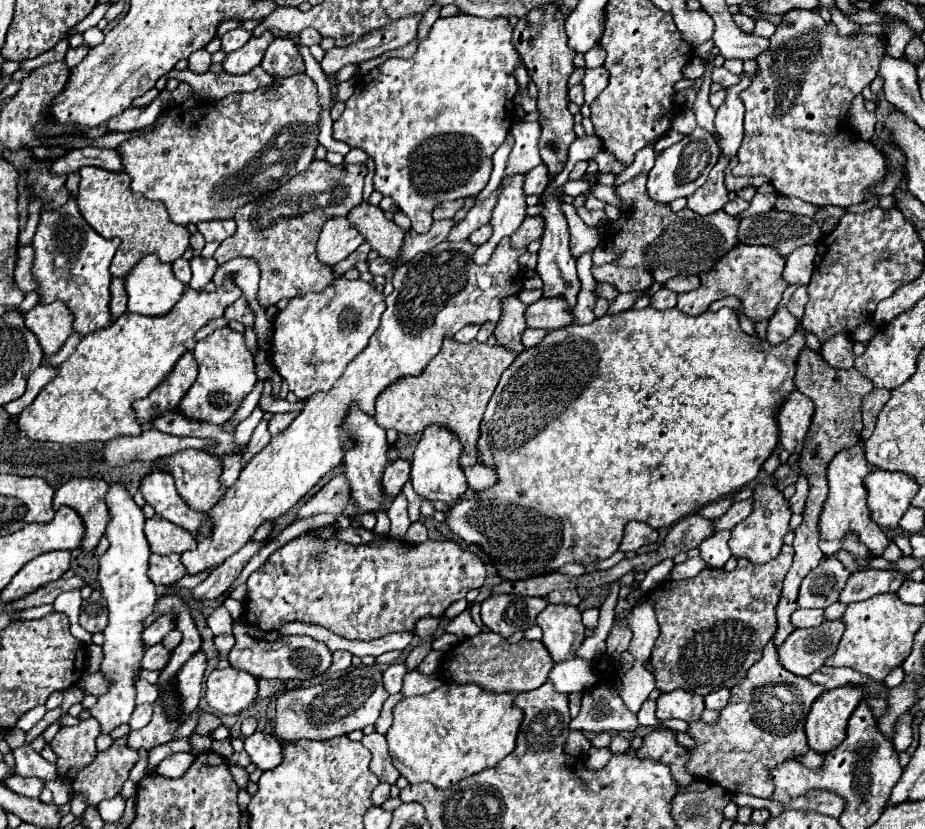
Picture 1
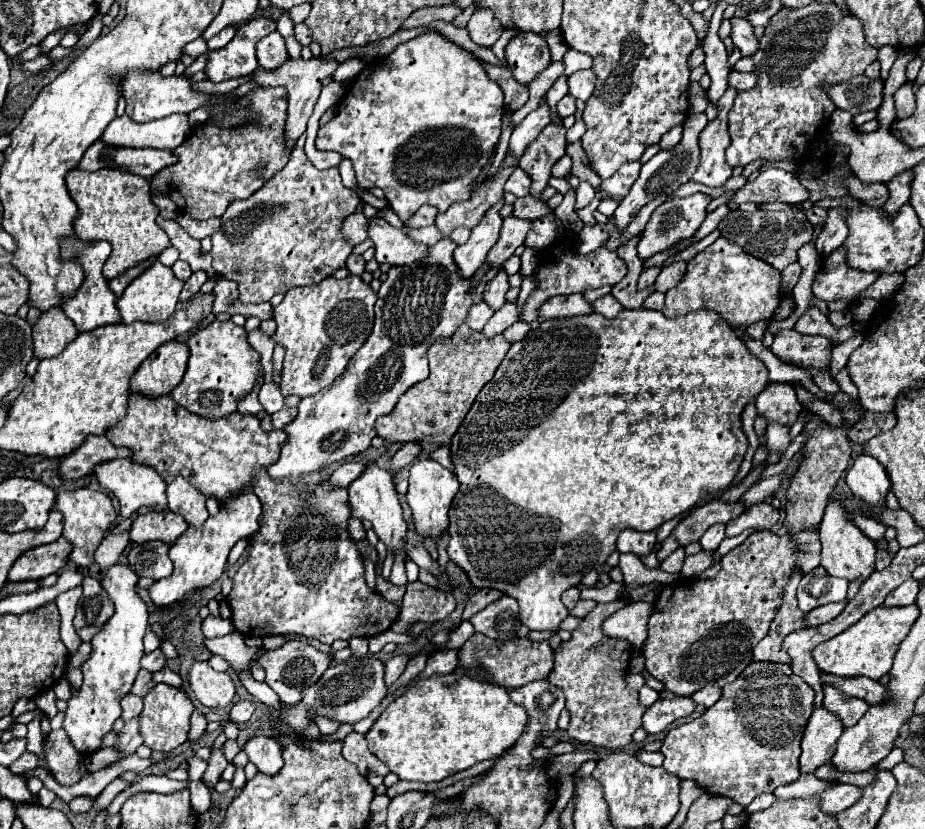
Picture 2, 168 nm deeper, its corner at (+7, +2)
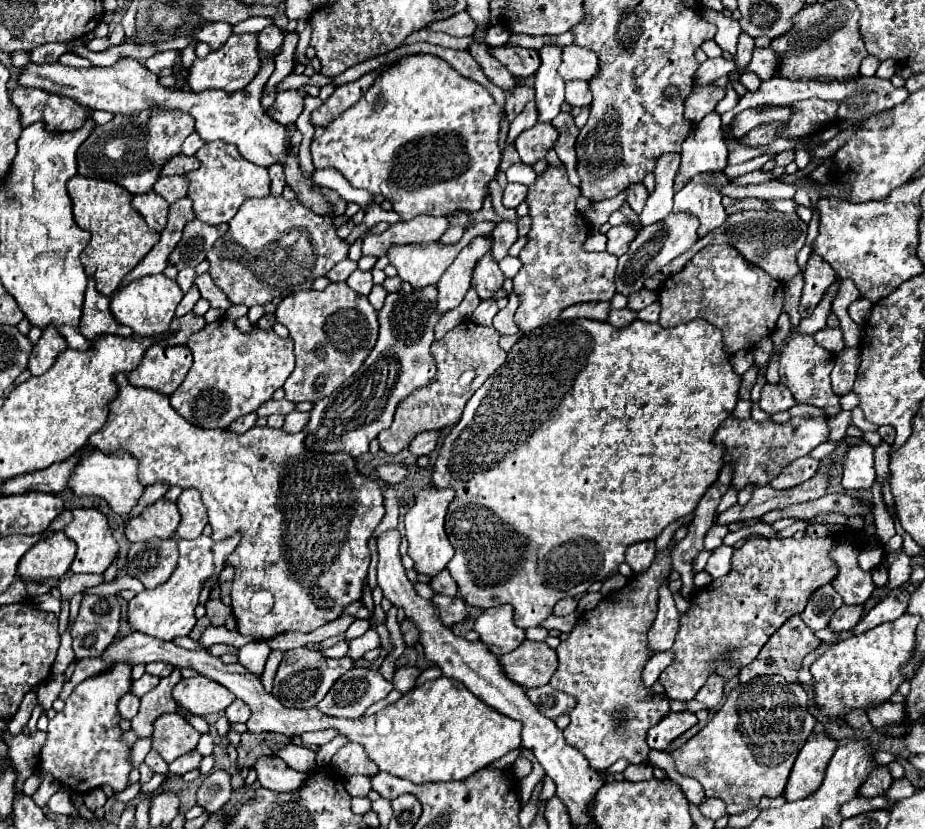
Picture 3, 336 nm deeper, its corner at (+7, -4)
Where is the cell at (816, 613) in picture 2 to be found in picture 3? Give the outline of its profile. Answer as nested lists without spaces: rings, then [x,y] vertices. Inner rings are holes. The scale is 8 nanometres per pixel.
[[[843,604],[843,606],[837,610],[837,614],[833,614],[833,622],[831,622],[829,628],[831,628],[831,630],[839,630],[839,632],[851,630],[851,628],[861,620],[863,612],[865,612],[863,604],[855,604],[855,606]]]

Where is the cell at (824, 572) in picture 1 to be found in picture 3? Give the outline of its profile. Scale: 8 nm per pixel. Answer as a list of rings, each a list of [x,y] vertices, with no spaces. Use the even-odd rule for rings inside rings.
[[[823,586],[821,590],[813,592],[813,598],[809,598],[805,610],[801,612],[801,620],[811,628],[811,630],[821,630],[827,628],[831,622],[831,616],[835,610],[843,604],[843,598],[835,592],[835,588]]]

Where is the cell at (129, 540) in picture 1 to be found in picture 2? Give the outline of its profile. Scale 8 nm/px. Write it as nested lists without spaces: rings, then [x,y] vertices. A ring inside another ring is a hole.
[[[113,564],[103,572],[101,586],[107,590],[109,600],[115,604],[113,616],[103,624],[101,632],[97,632],[91,640],[91,654],[81,664],[83,670],[83,686],[69,700],[69,708],[65,712],[63,728],[69,734],[75,748],[83,754],[91,754],[101,748],[101,738],[111,730],[113,722],[121,716],[121,698],[131,692],[131,686],[141,670],[139,660],[143,652],[143,638],[147,632],[149,610],[137,592],[139,576],[129,568],[129,564]]]

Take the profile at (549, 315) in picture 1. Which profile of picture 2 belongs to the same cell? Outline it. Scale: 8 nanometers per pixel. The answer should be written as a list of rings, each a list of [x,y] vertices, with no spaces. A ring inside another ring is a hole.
[[[567,294],[567,296],[553,296],[539,308],[539,322],[551,318],[569,318],[569,316],[585,316],[593,312],[593,306],[585,302],[583,294]]]

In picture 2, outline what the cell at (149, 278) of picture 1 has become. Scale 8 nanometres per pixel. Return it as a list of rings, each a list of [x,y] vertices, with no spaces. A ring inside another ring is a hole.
[[[157,260],[143,274],[139,274],[129,284],[129,288],[125,288],[123,296],[117,300],[119,314],[121,314],[123,322],[135,322],[135,320],[141,320],[141,322],[165,322],[173,314],[175,304],[179,302],[181,288],[183,288],[183,282],[177,280],[177,276],[173,274],[173,270],[167,268],[167,266],[163,266]]]

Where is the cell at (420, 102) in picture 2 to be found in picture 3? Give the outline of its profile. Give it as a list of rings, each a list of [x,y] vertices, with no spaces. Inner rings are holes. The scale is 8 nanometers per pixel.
[[[411,54],[389,66],[357,104],[347,108],[311,142],[313,166],[317,170],[335,168],[353,188],[383,194],[403,220],[419,214],[449,216],[457,210],[475,212],[481,210],[489,182],[495,178],[501,162],[501,148],[497,144],[501,118],[503,110],[485,86],[461,76],[439,56]]]

